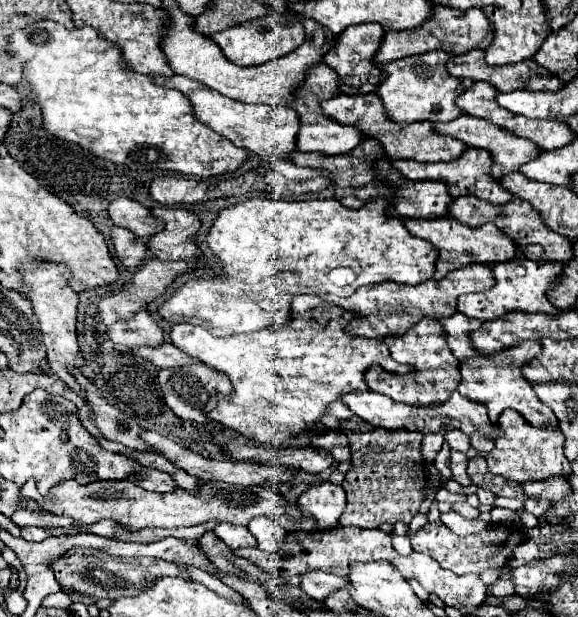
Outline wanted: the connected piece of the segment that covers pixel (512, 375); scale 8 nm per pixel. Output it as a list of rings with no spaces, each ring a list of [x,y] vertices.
[[[522,342],[514,348],[508,350],[500,350],[492,356],[476,356],[470,360],[464,360],[460,364],[460,386],[458,392],[474,402],[482,402],[488,408],[490,420],[496,422],[500,412],[504,408],[512,408],[516,412],[520,412],[532,426],[536,428],[558,428],[558,420],[552,414],[552,410],[548,410],[548,406],[544,406],[538,398],[536,392],[532,388],[532,384],[524,378],[522,368],[524,362],[536,358],[536,354],[540,354],[540,344],[538,342]]]

